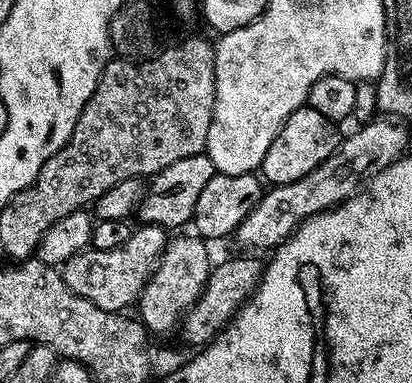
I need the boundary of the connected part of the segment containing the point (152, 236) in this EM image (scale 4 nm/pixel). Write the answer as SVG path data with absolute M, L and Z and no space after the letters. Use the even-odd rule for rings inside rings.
M141 225L134 230L133 236L128 241L119 245L119 249L83 250L66 263L60 264L59 270L63 281L79 297L99 305L99 309L121 313L136 304L141 290L147 285L154 267L157 266L157 260L165 251L166 242L166 228Z

